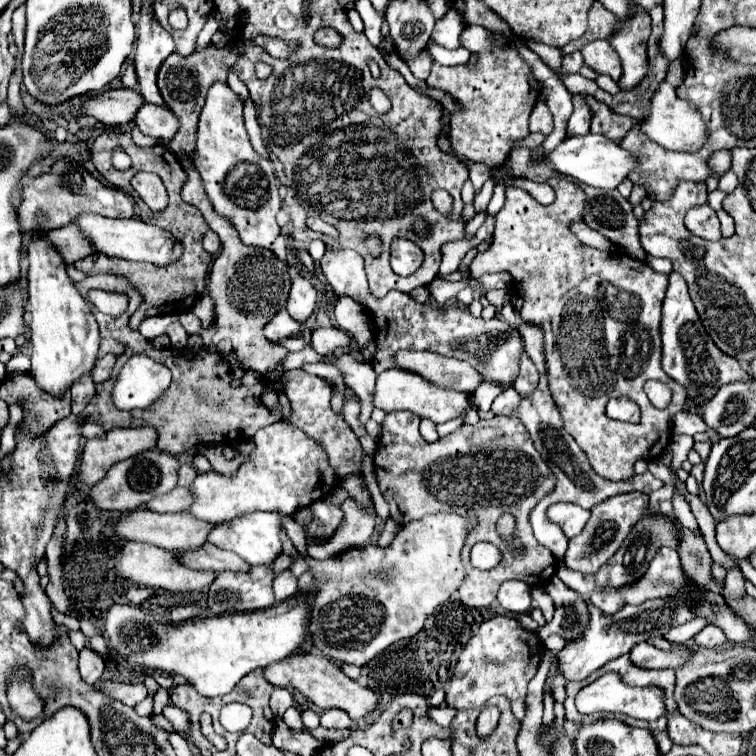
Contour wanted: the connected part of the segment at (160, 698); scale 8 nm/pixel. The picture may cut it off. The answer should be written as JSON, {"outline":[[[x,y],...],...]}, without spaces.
{"outline":[[[158,688],[158,692],[154,694],[154,712],[160,712],[164,706],[170,704],[170,694],[166,688]]]}

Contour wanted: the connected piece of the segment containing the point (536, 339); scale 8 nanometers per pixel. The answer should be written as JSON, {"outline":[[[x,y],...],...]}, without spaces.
{"outline":[[[528,324],[520,326],[520,332],[524,336],[524,348],[528,352],[528,356],[532,358],[532,362],[536,364],[540,374],[546,374],[544,368],[544,354],[542,354],[542,336],[540,336],[540,328],[528,328]]]}

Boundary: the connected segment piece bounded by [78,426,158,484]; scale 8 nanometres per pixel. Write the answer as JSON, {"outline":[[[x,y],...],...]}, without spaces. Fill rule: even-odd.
{"outline":[[[152,426],[114,428],[104,438],[90,438],[80,458],[80,482],[100,482],[116,462],[156,448],[156,440],[156,430]]]}

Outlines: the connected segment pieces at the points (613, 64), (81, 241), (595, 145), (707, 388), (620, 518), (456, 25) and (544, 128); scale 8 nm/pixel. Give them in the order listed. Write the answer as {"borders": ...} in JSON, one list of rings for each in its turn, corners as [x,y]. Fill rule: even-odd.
{"borders":[[[[594,40],[594,42],[586,44],[582,50],[582,56],[584,56],[586,66],[596,70],[598,74],[606,74],[616,82],[620,80],[622,64],[620,64],[620,58],[616,56],[616,52],[608,40],[600,40],[600,42]]],[[[68,224],[64,228],[50,230],[44,236],[52,244],[56,244],[56,248],[64,256],[66,264],[74,264],[76,260],[88,258],[88,256],[92,256],[92,254],[98,252],[96,246],[92,244],[92,240],[86,234],[82,234],[82,230],[76,224]]],[[[600,134],[566,138],[562,144],[558,144],[556,150],[548,154],[548,162],[550,166],[554,166],[556,172],[574,178],[576,182],[596,186],[596,188],[606,188],[606,190],[616,188],[636,168],[636,156],[632,156],[632,152],[626,152],[620,144]]],[[[670,272],[670,284],[662,306],[662,368],[676,382],[684,384],[688,390],[688,398],[696,404],[706,404],[712,398],[712,392],[720,388],[720,384],[728,384],[732,380],[748,380],[748,372],[736,360],[726,356],[716,348],[712,338],[706,334],[696,308],[690,300],[686,280],[678,272]]],[[[630,492],[630,494],[620,494],[614,496],[612,500],[606,500],[604,504],[598,504],[592,508],[592,518],[584,526],[584,530],[568,540],[568,550],[564,556],[564,562],[570,570],[578,570],[582,574],[596,574],[600,566],[604,566],[622,546],[624,538],[628,536],[628,530],[632,524],[638,522],[638,518],[648,510],[648,496],[640,492]]],[[[450,8],[442,20],[436,22],[432,38],[444,46],[444,48],[460,48],[460,32],[464,30],[462,26],[462,16],[458,10]]],[[[540,96],[538,104],[534,106],[532,116],[530,116],[530,132],[540,132],[540,134],[548,136],[552,130],[554,130],[554,122],[550,118],[550,112],[548,112],[548,106],[546,106],[546,98]]]]}

